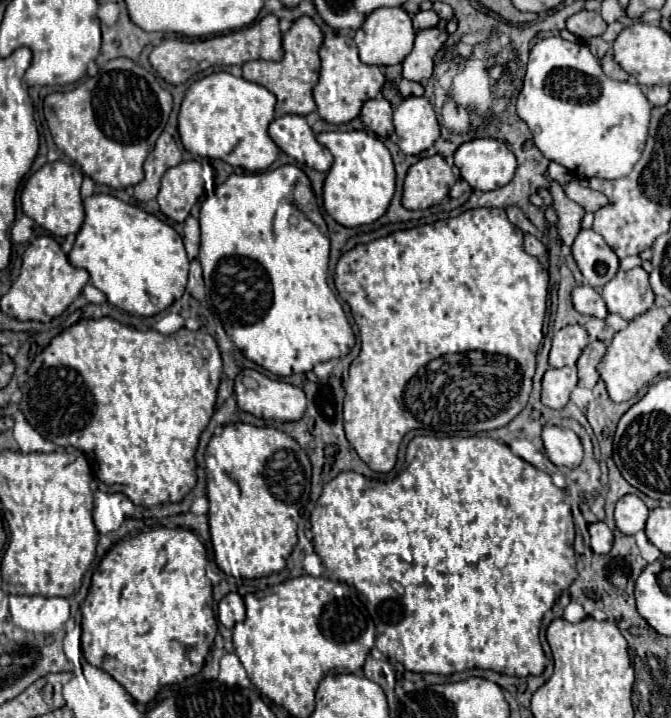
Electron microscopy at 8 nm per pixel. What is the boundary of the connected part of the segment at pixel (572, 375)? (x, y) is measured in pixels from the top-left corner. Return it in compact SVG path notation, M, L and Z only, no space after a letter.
M549 368L543 376L541 402L549 408L563 408L569 402L569 392L577 386L577 372L571 368Z

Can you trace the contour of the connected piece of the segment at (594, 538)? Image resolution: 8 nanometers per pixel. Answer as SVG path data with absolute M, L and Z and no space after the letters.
M595 522L589 524L589 534L591 534L591 548L597 554L607 554L613 546L613 534L607 528L605 522Z

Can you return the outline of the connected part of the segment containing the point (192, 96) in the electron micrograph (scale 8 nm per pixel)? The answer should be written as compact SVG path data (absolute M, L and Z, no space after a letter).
M217 72L197 80L185 94L179 112L179 134L183 146L197 156L211 160L225 160L233 148L237 148L237 140L241 140L241 148L257 136L257 132L267 132L275 114L275 96L243 78L235 78L229 72Z

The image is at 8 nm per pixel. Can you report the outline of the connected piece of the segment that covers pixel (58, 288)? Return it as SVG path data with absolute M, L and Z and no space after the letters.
M51 236L35 238L23 252L23 266L19 278L13 282L9 292L1 298L1 310L15 320L51 322L67 310L67 306L81 294L89 280L89 272L73 268L61 246Z

